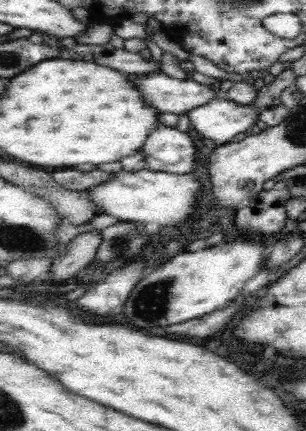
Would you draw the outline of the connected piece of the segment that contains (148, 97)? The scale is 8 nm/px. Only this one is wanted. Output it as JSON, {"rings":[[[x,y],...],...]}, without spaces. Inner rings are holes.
{"rings":[[[163,72],[132,77],[133,85],[141,92],[145,104],[164,114],[185,114],[218,98],[210,85],[203,85],[192,79],[176,79]]]}

